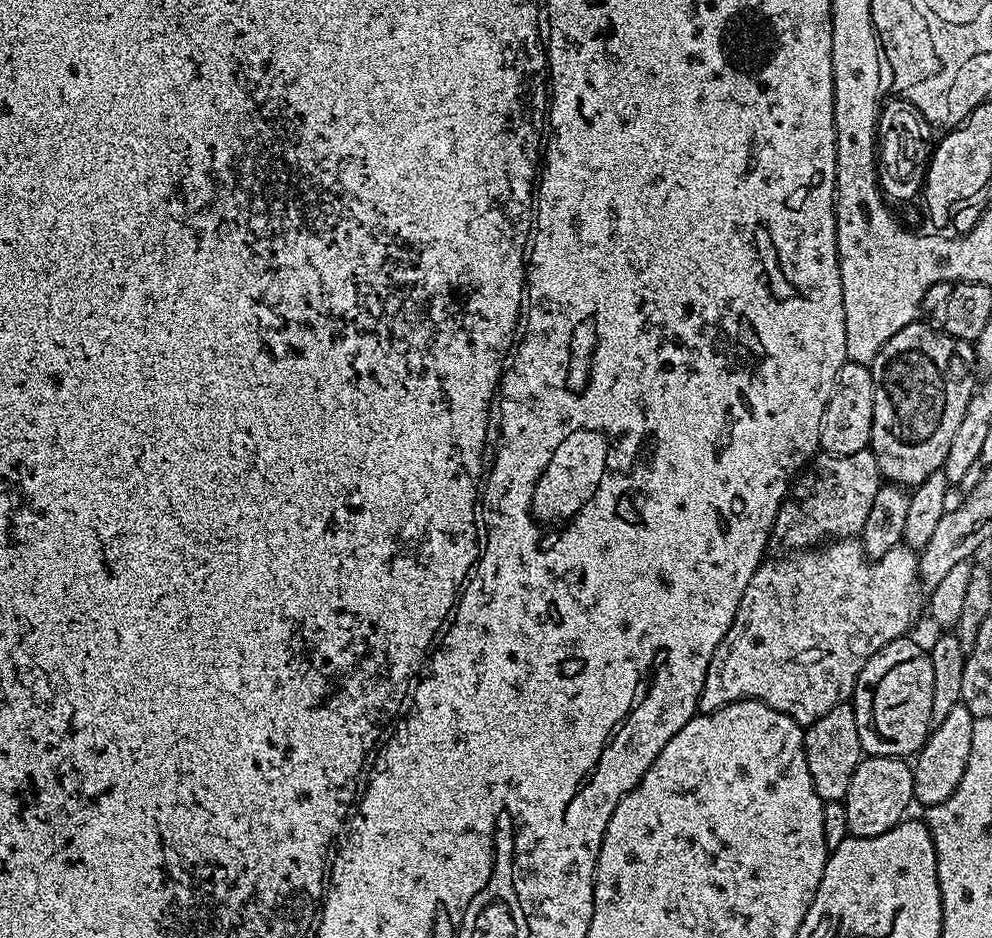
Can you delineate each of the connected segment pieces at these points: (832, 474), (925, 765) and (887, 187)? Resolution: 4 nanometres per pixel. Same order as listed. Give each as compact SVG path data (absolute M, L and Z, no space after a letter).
M870 450L845 456L817 455L789 487L787 496L780 503L772 527L772 540L780 540L784 550L803 550L823 545L829 538L859 534L881 483L880 467Z
M961 703L950 710L950 715L941 724L929 731L928 741L915 753L912 768L912 795L917 805L941 804L950 798L950 794L954 794L954 790L958 790L958 782L962 782L962 774L966 774L970 746L974 742L975 721L976 717Z
M892 98L881 107L877 120L877 149L880 161L881 191L892 201L910 200L921 191L925 171L934 149L931 124L912 103Z

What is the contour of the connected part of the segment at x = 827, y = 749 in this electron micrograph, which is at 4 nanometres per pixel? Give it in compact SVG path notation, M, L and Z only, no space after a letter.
M851 703L836 704L834 710L822 714L822 718L807 725L804 733L804 753L818 798L825 802L843 800L846 790L850 790L850 778L854 778L854 770L862 759L856 715Z

